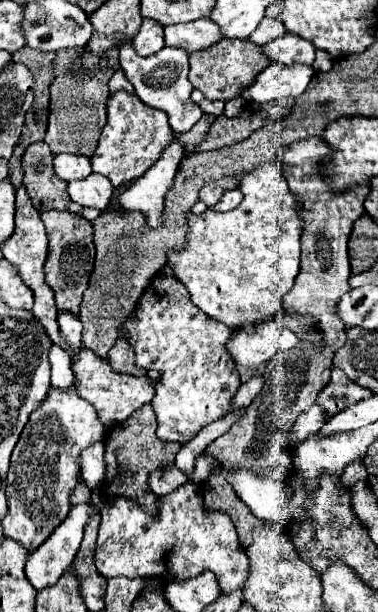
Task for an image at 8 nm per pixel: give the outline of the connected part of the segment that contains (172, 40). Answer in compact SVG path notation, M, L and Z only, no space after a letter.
M199 18L199 20L187 22L187 24L165 26L163 30L165 30L167 46L183 48L187 52L197 52L197 50L209 48L223 38L219 28L209 18Z

